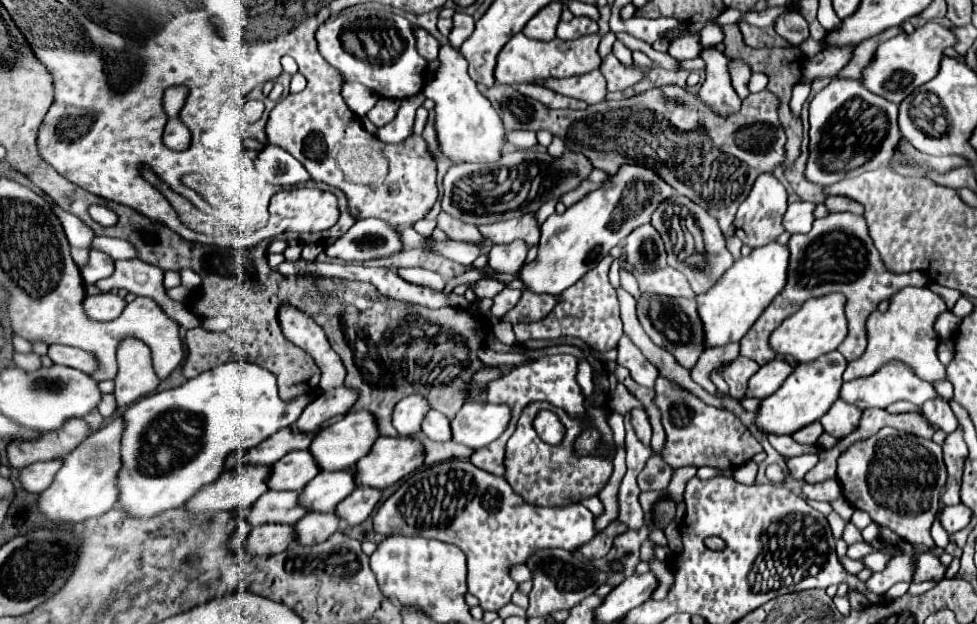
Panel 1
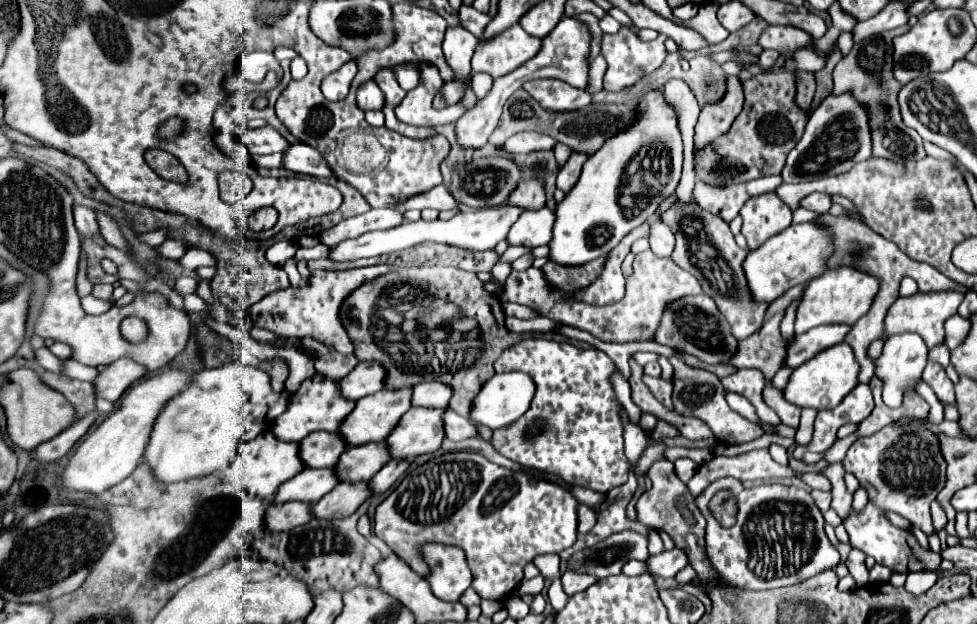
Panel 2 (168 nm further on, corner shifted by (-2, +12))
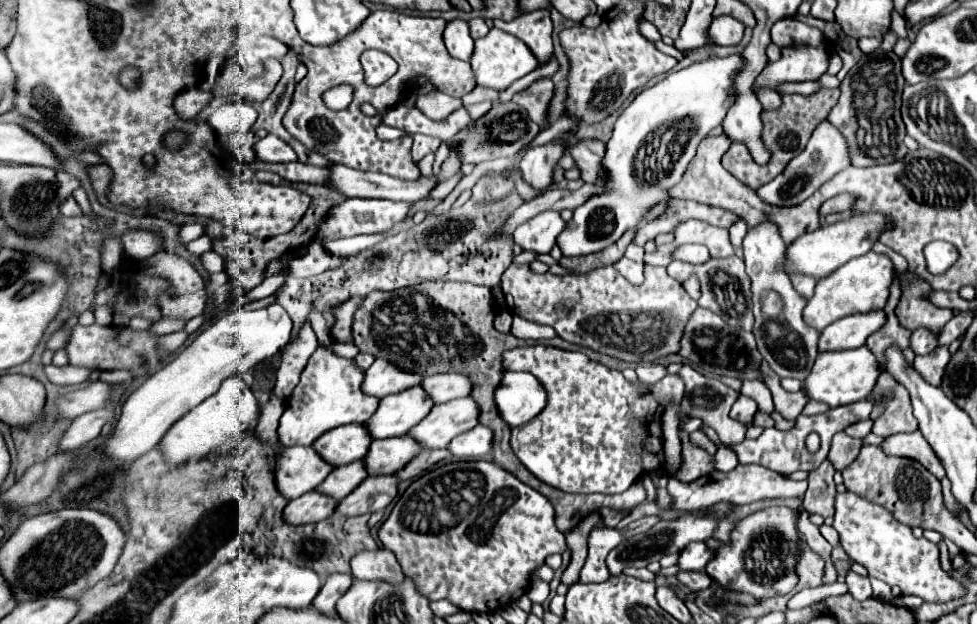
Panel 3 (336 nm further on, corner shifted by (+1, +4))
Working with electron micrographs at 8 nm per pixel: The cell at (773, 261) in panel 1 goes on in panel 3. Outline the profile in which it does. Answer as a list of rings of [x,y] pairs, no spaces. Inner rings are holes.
[[[857,212],[847,220],[839,220],[835,224],[825,224],[815,232],[807,232],[801,238],[797,238],[793,244],[787,246],[787,256],[785,256],[785,272],[799,272],[813,276],[817,280],[829,276],[835,272],[839,266],[849,262],[851,258],[867,254],[873,244],[879,240],[881,232],[891,228],[891,218],[885,214],[877,212]]]

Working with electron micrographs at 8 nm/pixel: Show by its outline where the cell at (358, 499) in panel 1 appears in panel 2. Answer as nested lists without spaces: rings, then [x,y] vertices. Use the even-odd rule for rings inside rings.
[[[390,460],[388,464],[384,464],[384,468],[368,482],[372,484],[372,496],[384,494],[400,478],[400,474],[408,468],[408,464],[410,460]]]

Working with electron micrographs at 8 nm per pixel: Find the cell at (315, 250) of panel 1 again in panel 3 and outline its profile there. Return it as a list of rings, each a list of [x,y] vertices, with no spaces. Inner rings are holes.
[[[311,312],[309,320],[317,334],[319,346],[311,354],[305,370],[301,372],[301,382],[289,396],[285,412],[279,420],[277,434],[281,444],[285,446],[297,446],[297,444],[311,446],[327,430],[333,430],[337,426],[351,424],[351,422],[367,422],[379,404],[379,398],[361,392],[361,380],[365,378],[365,370],[361,370],[355,364],[355,360],[341,358],[329,348],[329,344],[335,344],[335,338],[331,336],[323,314]]]

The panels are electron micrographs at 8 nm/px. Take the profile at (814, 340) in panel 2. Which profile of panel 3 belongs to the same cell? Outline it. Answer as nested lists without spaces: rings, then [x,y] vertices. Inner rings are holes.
[[[873,310],[865,314],[845,316],[829,324],[819,338],[819,350],[847,350],[859,348],[865,340],[885,324],[885,312]]]

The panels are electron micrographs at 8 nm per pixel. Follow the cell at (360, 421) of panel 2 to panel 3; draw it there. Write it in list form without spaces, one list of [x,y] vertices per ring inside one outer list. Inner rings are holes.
[[[421,386],[407,388],[381,400],[377,412],[367,422],[367,430],[375,440],[403,436],[417,426],[431,408],[433,400],[429,400],[429,394]]]

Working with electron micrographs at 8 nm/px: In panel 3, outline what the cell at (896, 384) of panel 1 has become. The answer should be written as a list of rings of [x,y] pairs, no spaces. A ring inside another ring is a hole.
[[[917,328],[911,336],[911,348],[915,354],[929,354],[937,346],[937,336],[935,332],[929,332],[927,328]]]

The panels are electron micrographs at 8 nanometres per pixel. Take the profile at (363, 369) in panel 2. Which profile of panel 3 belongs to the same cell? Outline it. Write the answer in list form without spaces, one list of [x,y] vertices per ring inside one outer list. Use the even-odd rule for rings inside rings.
[[[377,358],[373,366],[367,370],[367,376],[363,380],[363,392],[383,398],[387,394],[401,392],[405,388],[417,386],[423,382],[423,376],[417,376],[417,372],[405,372],[397,368],[395,364],[389,364],[389,360]]]

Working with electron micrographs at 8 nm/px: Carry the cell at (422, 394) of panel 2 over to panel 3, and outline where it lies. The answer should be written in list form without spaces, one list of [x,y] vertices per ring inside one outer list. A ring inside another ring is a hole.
[[[455,372],[433,374],[425,378],[421,386],[433,398],[435,404],[443,404],[447,400],[455,400],[471,394],[471,380],[465,374],[455,374]]]

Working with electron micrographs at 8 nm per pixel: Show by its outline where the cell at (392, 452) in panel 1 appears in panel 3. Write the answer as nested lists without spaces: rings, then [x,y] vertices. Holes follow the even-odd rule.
[[[467,396],[449,400],[445,404],[437,404],[425,420],[421,420],[415,428],[409,430],[409,434],[415,440],[421,440],[425,448],[447,448],[449,440],[467,432],[469,428],[475,428],[477,422],[477,402],[471,396]]]

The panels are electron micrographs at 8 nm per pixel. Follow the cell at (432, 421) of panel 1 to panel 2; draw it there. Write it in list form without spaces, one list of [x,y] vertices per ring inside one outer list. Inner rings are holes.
[[[448,410],[448,412],[444,412],[444,432],[446,432],[448,440],[460,442],[460,440],[466,440],[466,438],[474,436],[476,426],[468,418],[462,418],[456,412]]]

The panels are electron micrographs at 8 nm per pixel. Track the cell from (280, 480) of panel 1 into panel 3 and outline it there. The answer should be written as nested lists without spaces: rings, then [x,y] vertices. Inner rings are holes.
[[[345,424],[337,426],[323,436],[319,436],[313,448],[333,466],[351,464],[353,460],[361,460],[373,442],[365,424]]]

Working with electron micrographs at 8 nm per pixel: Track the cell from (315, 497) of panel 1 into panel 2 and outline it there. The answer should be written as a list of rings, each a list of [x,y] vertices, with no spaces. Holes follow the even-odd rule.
[[[384,442],[378,444],[364,444],[356,448],[348,448],[338,464],[336,472],[340,472],[340,482],[356,482],[356,480],[370,480],[386,462],[390,460],[388,448]]]

